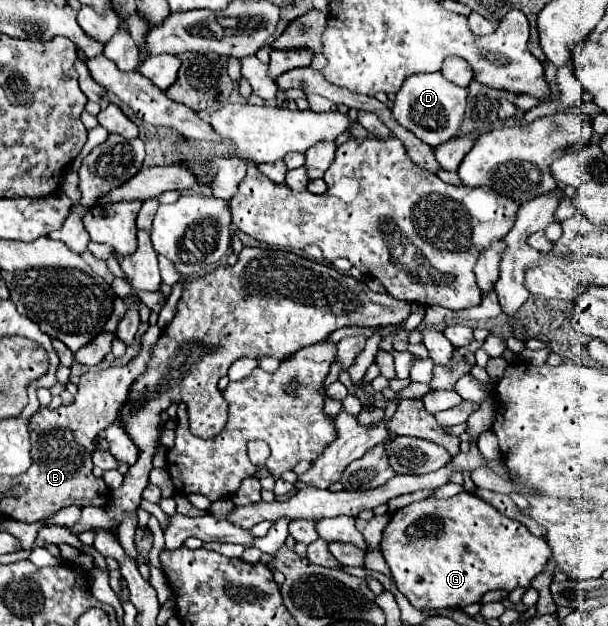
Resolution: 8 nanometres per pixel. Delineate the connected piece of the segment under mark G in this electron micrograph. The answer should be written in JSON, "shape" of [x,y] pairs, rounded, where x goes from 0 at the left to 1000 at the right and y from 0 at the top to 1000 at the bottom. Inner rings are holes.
{"shape":[[[758,786],[745,796],[699,796],[653,815],[630,847],[627,885],[643,907],[653,939],[683,971],[765,971],[791,962],[804,942],[844,946],[847,939],[870,939],[877,923],[896,911],[906,891],[906,875],[893,859],[877,856],[854,831],[840,831],[817,818],[791,796]]]}

